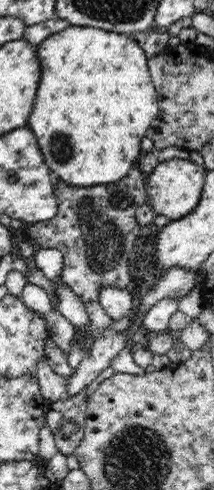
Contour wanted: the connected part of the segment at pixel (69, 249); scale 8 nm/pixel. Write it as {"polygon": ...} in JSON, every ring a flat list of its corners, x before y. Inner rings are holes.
{"polygon":[[138,165,126,174,120,182,114,184,102,184,92,188,74,188,54,177,54,194,58,199,58,215,50,221,26,226,23,233,39,248,52,248,59,250,63,256,61,275,59,282,69,289,86,306,88,302,99,302,102,288,126,289,131,281,128,257,134,248,137,236,140,234,141,225,136,220,136,209,148,202,147,180]]}

